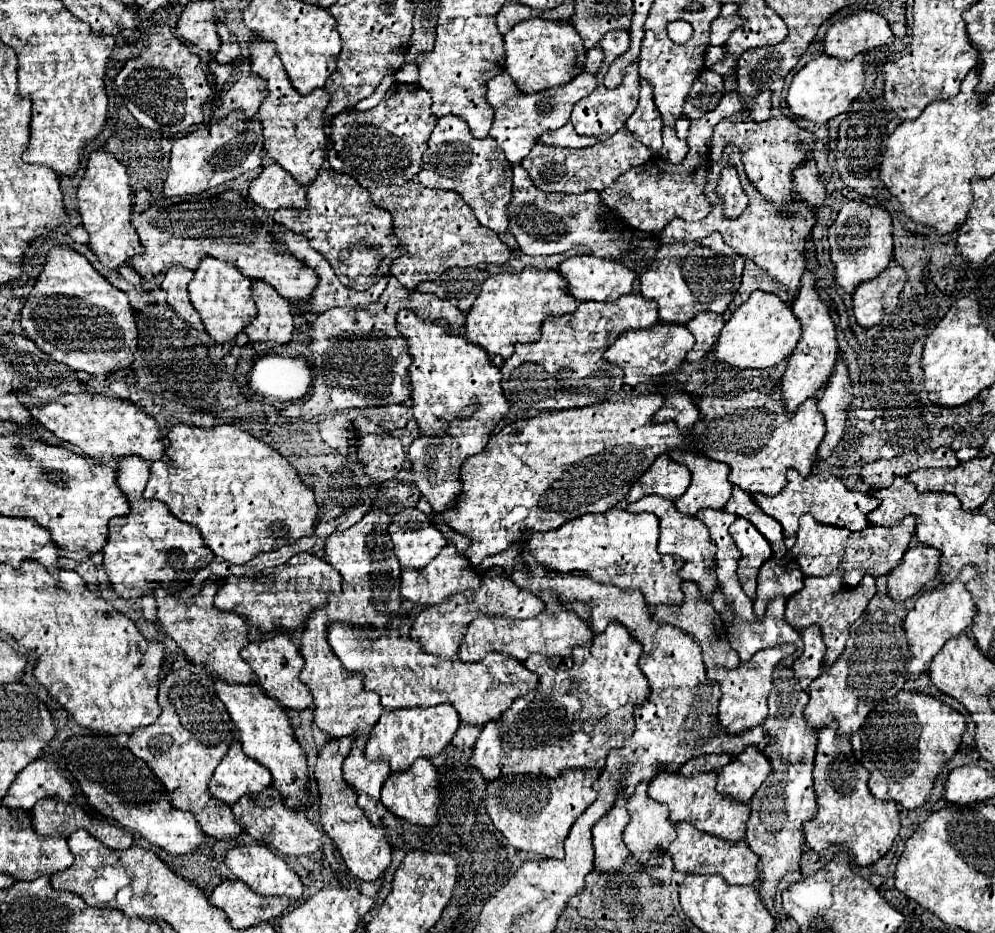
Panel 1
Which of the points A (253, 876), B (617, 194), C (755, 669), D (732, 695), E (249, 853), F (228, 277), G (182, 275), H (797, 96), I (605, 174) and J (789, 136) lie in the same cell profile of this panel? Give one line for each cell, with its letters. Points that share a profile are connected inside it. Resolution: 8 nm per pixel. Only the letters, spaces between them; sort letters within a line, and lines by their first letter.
A E
B
C D
F
G
H
I
J

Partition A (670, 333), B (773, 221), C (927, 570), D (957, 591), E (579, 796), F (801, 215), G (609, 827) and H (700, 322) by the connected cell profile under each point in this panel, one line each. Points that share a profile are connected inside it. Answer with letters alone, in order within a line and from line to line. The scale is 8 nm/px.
A
B F
C
D
E
G
H

